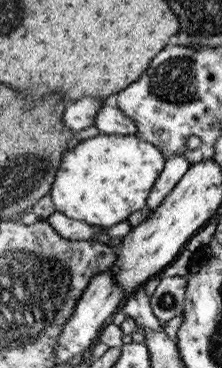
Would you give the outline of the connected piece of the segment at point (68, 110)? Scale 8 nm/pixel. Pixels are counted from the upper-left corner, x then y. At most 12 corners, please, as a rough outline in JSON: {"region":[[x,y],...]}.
{"region":[[117,93],[104,100],[84,96],[68,104],[61,118],[73,133],[92,126],[101,106],[115,106]]}

